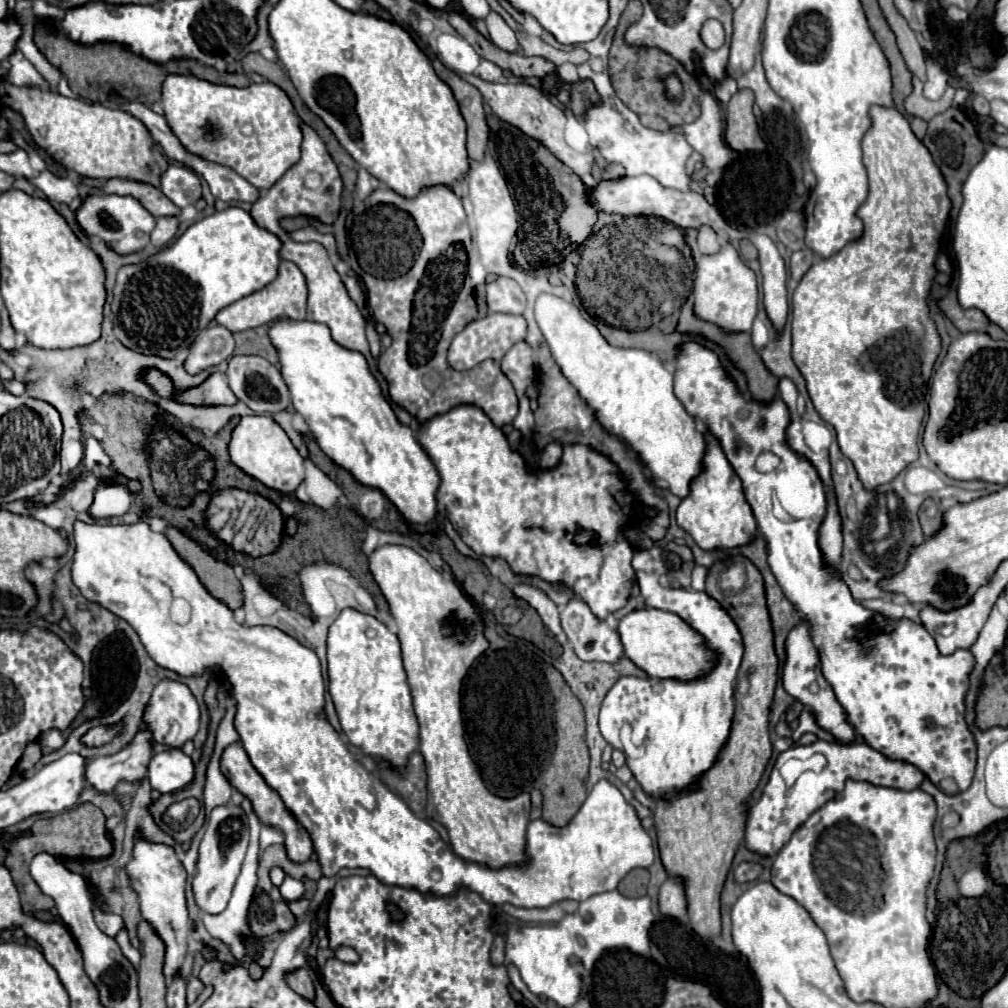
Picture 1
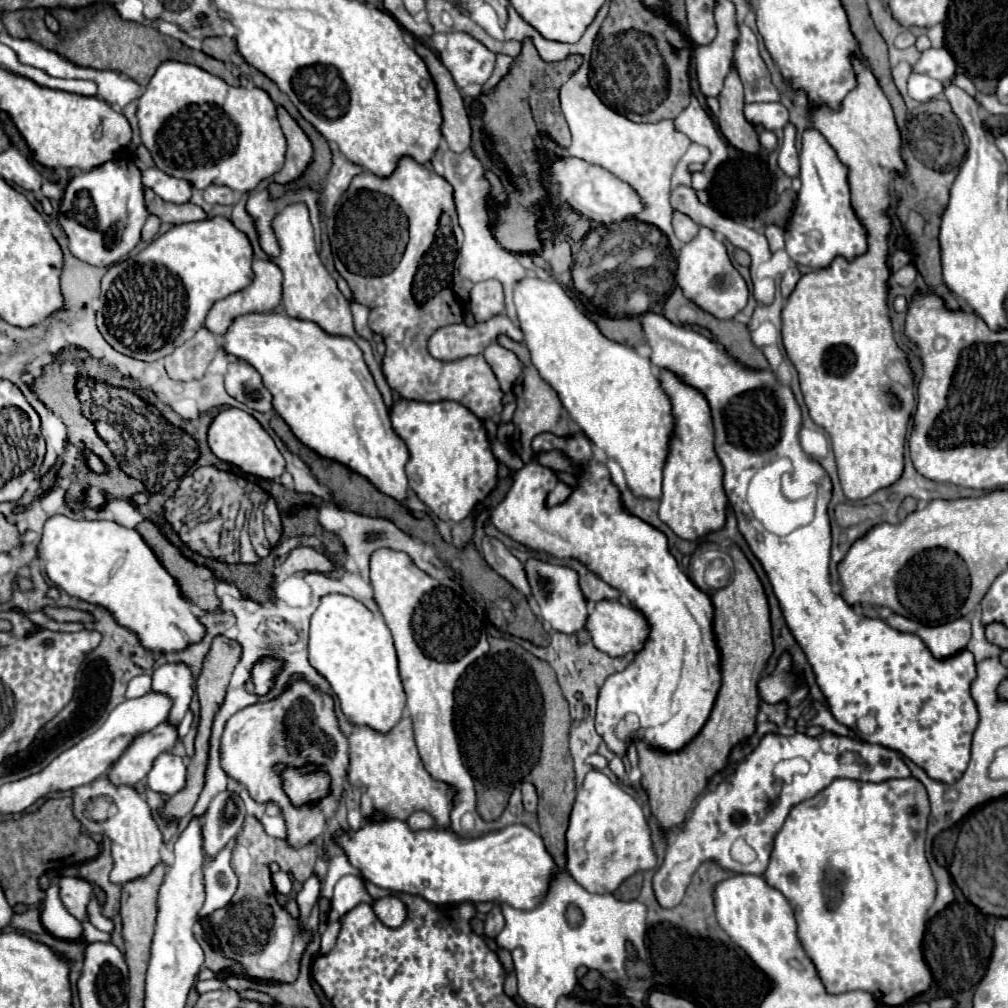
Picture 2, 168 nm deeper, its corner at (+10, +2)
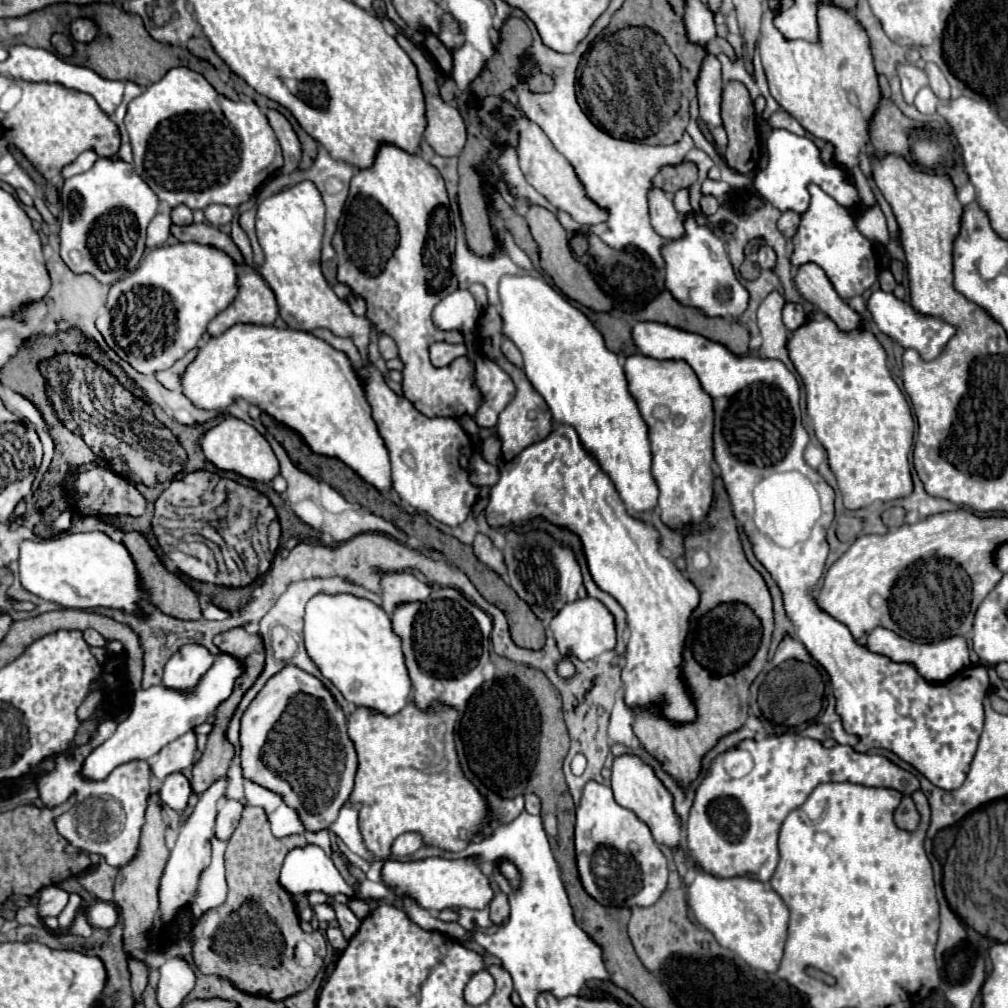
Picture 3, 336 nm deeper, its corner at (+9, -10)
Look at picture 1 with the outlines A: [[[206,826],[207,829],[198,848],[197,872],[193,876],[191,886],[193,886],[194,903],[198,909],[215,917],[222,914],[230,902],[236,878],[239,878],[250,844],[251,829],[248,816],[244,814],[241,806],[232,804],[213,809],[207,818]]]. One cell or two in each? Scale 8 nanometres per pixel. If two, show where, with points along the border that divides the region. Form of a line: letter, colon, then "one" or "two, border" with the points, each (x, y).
A: one

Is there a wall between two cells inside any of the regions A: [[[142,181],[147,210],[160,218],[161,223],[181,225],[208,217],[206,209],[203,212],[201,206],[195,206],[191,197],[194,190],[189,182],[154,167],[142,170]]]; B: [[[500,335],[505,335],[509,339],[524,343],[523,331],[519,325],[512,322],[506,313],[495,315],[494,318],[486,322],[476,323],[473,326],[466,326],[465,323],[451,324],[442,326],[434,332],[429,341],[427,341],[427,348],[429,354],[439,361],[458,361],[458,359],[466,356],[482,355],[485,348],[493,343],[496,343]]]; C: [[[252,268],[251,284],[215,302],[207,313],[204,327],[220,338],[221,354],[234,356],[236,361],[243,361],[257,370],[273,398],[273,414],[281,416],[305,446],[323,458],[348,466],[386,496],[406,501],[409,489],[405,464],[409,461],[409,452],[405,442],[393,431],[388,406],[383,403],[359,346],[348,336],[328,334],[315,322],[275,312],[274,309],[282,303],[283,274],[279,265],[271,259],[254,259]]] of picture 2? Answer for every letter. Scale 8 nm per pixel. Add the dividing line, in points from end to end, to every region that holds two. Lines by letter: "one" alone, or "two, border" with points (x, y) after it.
A: two, border (145, 187), (152, 189), (163, 199), (173, 203), (182, 204), (192, 200)
B: one
C: two, border (273, 311), (251, 312), (238, 315), (229, 324), (220, 338)

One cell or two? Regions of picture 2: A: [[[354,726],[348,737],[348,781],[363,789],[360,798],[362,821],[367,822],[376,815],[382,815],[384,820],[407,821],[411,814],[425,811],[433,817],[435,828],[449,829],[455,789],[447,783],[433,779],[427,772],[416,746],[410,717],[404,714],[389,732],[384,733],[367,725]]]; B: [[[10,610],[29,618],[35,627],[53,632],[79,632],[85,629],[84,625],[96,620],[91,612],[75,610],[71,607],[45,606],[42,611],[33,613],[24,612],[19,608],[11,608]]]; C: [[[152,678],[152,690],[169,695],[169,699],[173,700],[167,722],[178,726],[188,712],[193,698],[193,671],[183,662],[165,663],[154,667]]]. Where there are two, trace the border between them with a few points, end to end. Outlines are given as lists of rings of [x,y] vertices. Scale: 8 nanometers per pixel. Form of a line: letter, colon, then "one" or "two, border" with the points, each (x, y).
A: one
B: two, border (41, 611), (60, 622), (81, 621), (84, 624)
C: one

